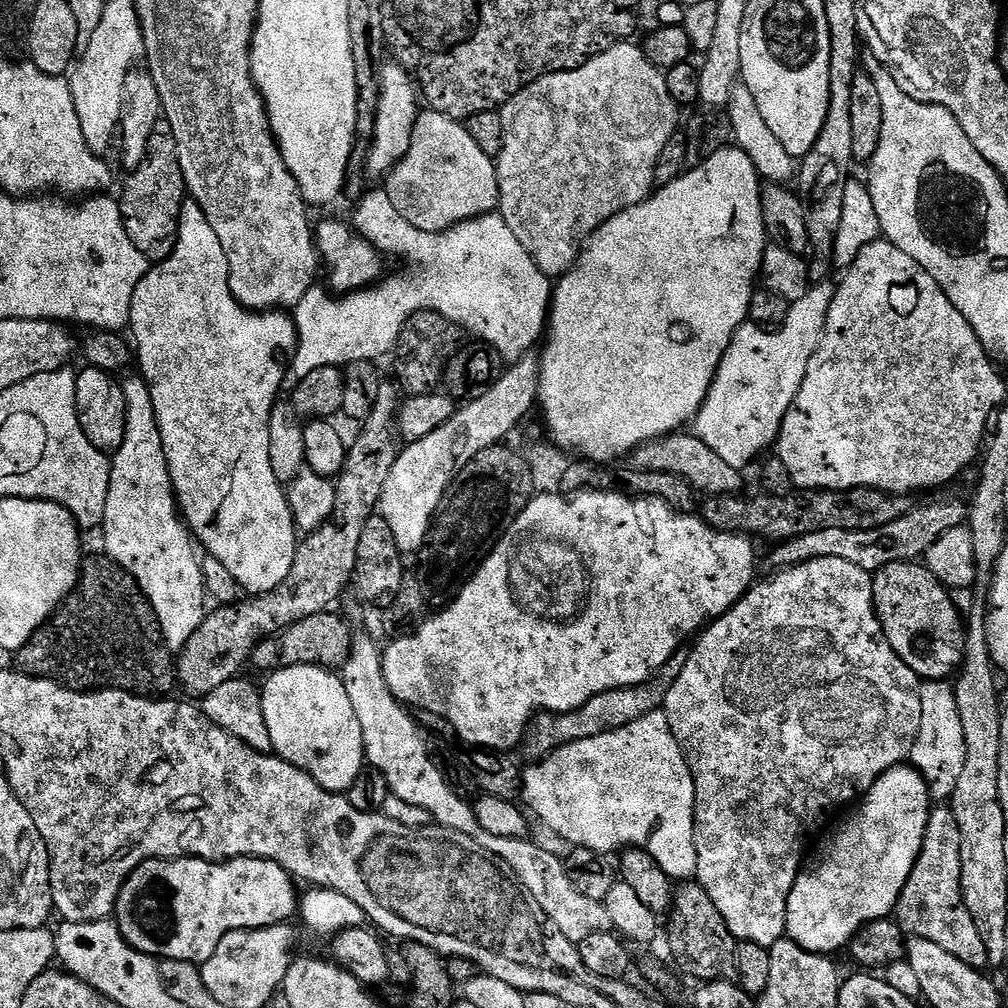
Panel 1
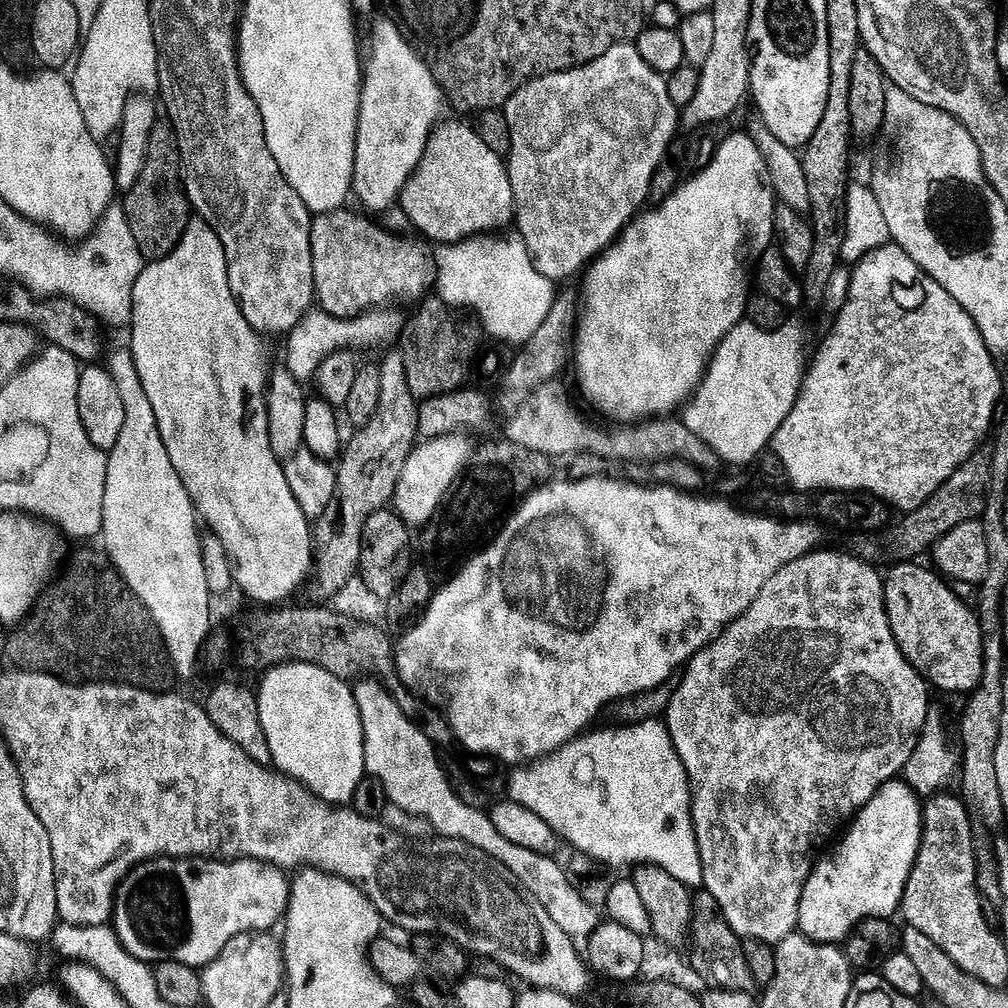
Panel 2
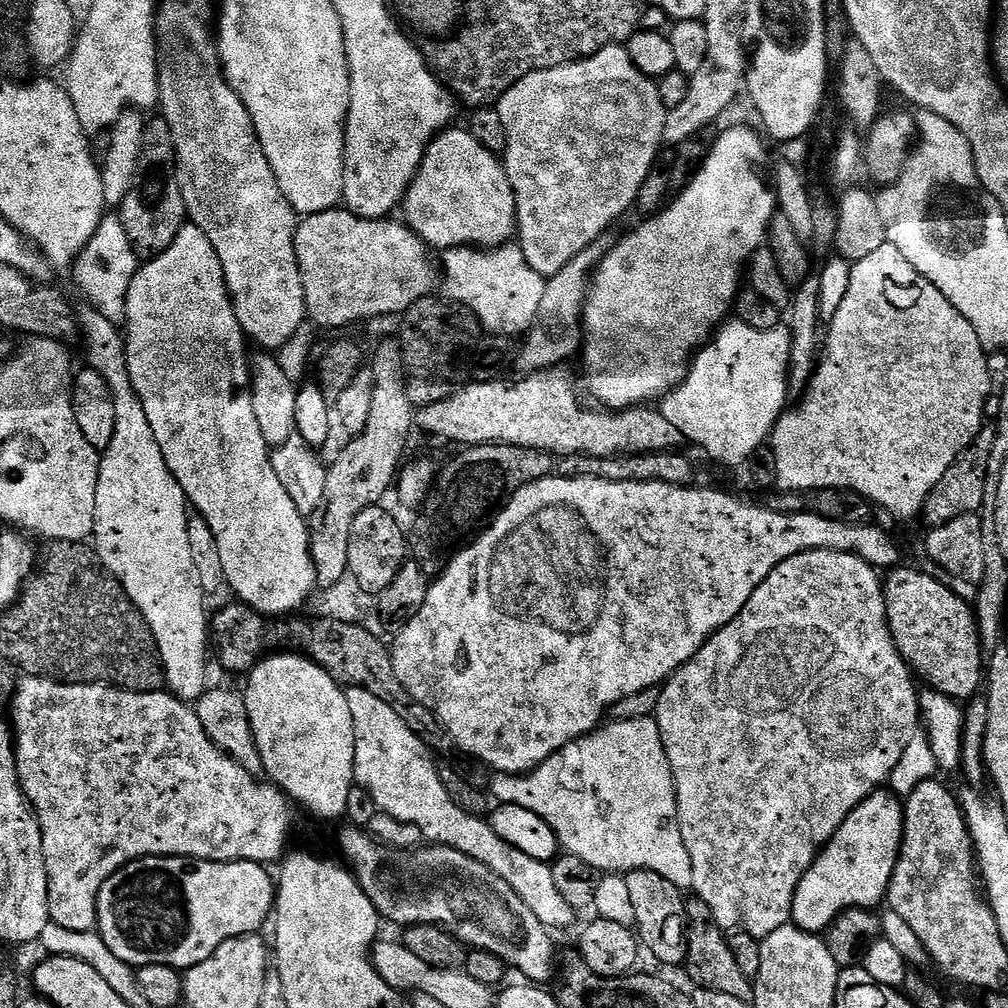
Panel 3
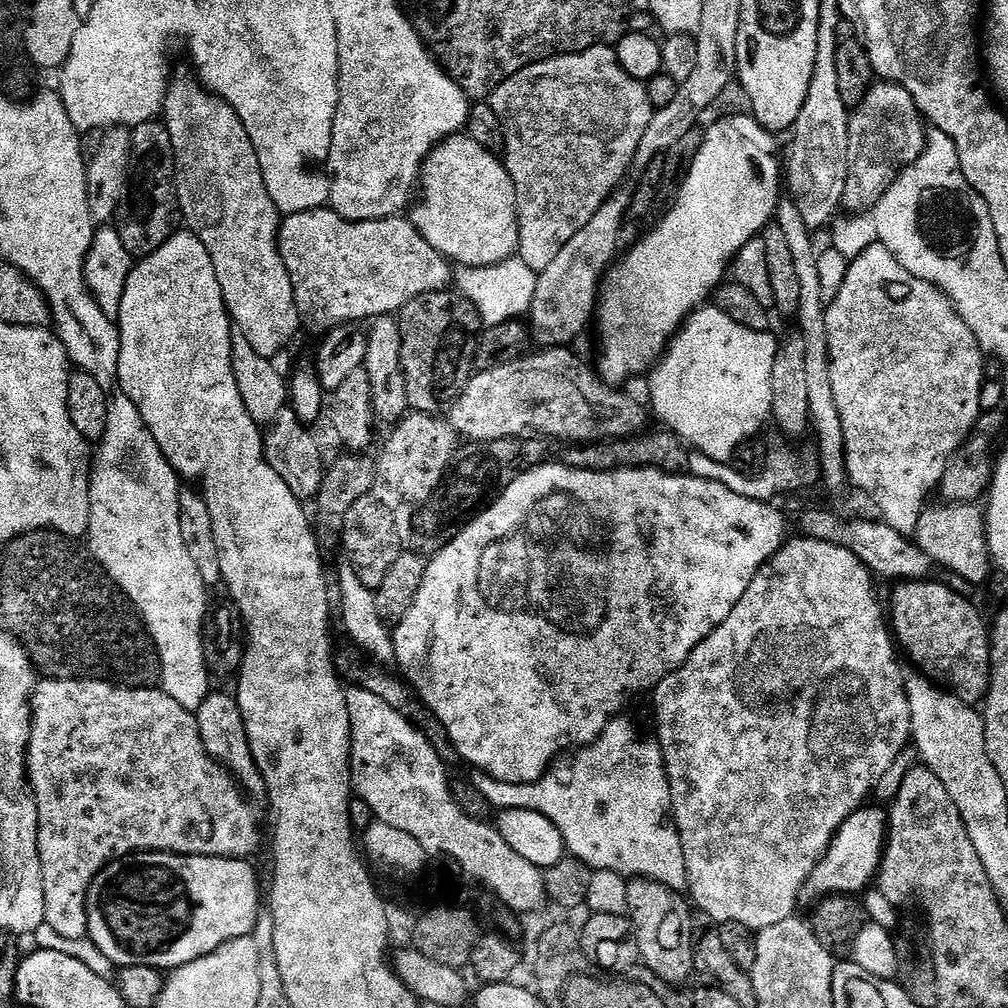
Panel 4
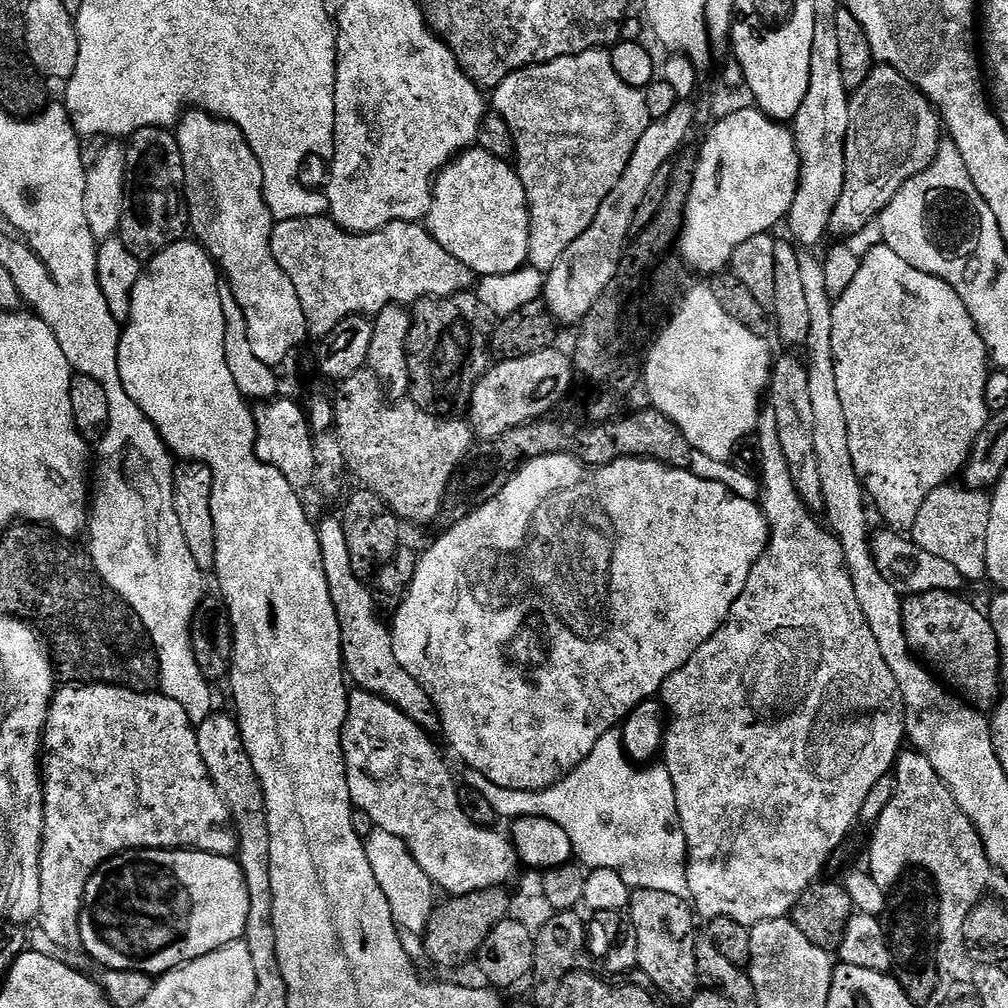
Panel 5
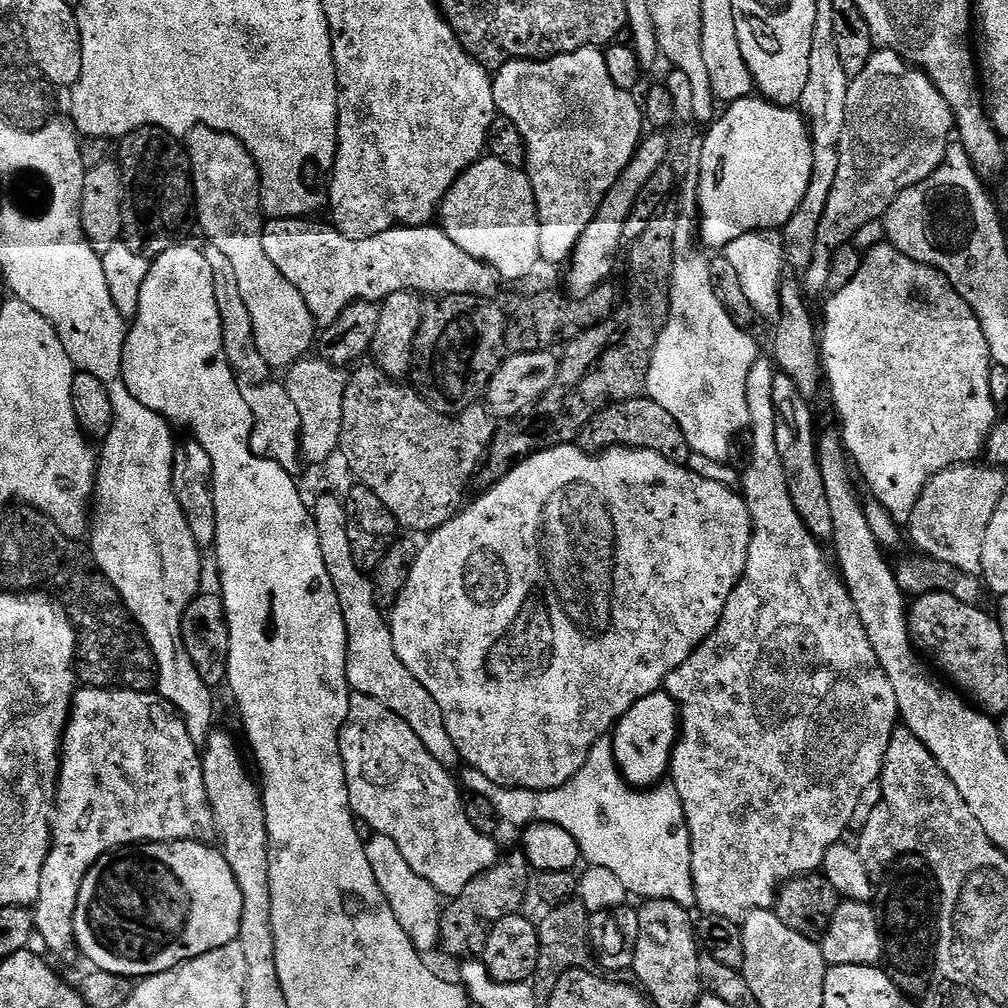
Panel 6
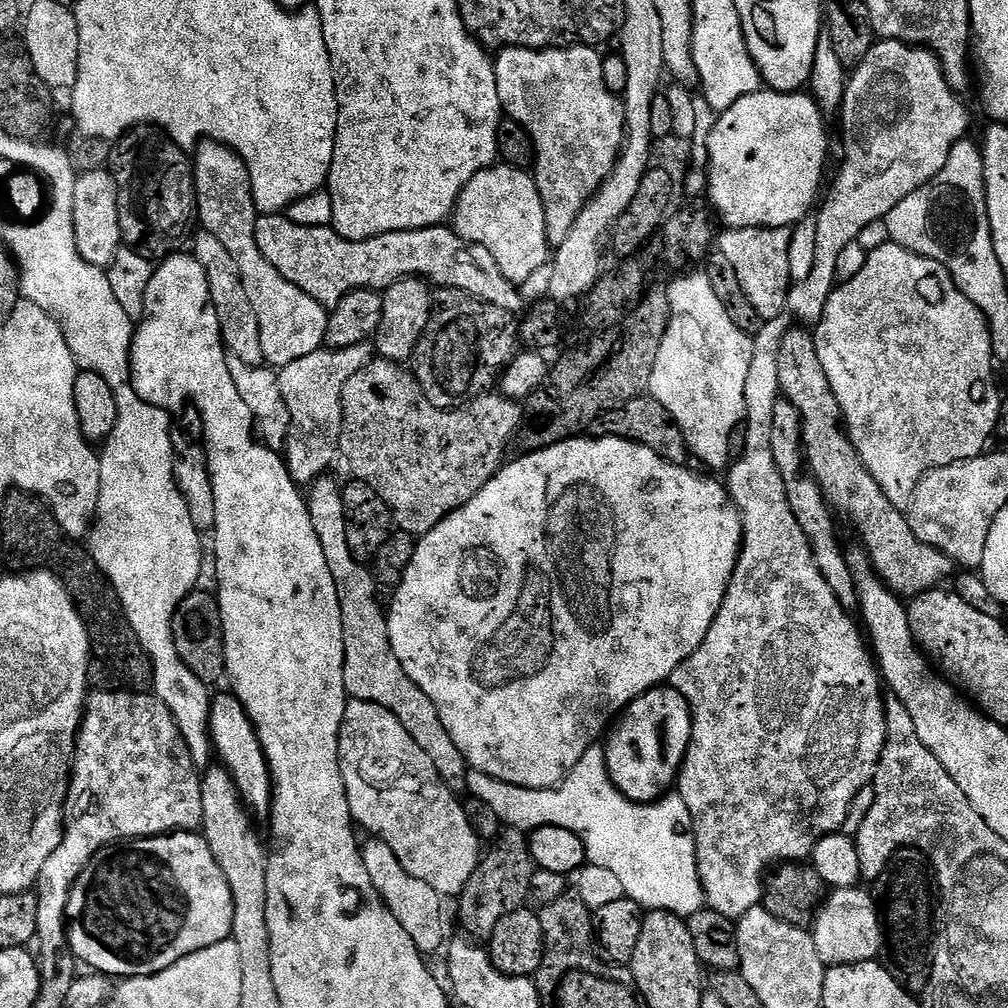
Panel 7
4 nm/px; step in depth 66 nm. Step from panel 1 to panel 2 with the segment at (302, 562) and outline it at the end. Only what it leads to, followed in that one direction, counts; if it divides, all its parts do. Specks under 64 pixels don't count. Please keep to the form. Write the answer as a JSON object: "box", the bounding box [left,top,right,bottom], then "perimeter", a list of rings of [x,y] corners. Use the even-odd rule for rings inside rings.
{"box":[310,350,418,602],"perimeter":[[[388,350],[383,353],[384,361],[379,361],[380,369],[380,387],[378,393],[378,406],[374,410],[374,414],[370,418],[370,422],[366,422],[359,429],[360,432],[352,441],[347,441],[346,447],[343,449],[342,455],[339,457],[336,469],[336,489],[334,490],[334,498],[330,498],[330,506],[326,506],[326,510],[314,521],[314,559],[312,562],[312,570],[310,573],[310,584],[312,580],[312,596],[313,601],[328,602],[331,596],[336,596],[351,580],[357,579],[360,571],[360,555],[362,554],[362,530],[366,526],[366,518],[370,518],[370,514],[375,512],[383,512],[393,503],[393,495],[395,487],[398,484],[399,475],[402,474],[402,468],[406,464],[406,460],[410,458],[412,449],[418,444],[418,401],[416,395],[410,390],[408,379],[406,378],[406,364],[402,362],[402,354],[399,350]]]}

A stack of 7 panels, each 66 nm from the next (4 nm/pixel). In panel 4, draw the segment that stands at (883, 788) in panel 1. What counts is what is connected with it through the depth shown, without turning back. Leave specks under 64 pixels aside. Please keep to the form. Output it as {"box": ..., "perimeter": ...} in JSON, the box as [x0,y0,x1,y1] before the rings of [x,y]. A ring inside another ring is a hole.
{"box":[804,806,888,902],"perimeter":[[[865,806],[846,820],[838,834],[832,840],[828,852],[814,866],[814,874],[804,887],[805,901],[819,902],[825,896],[841,894],[860,894],[877,879],[880,863],[884,861],[884,849],[888,842],[888,818],[885,809]]]}

